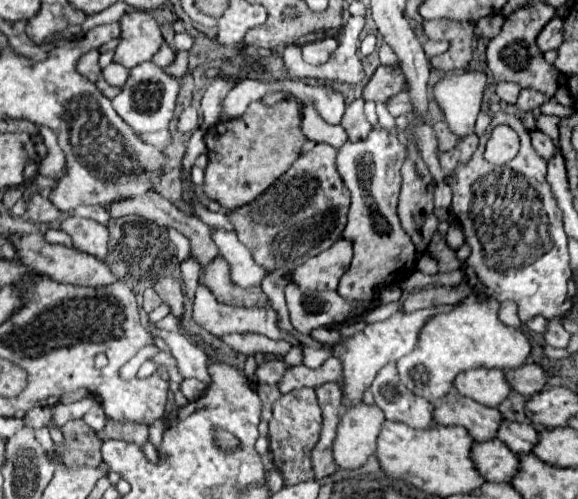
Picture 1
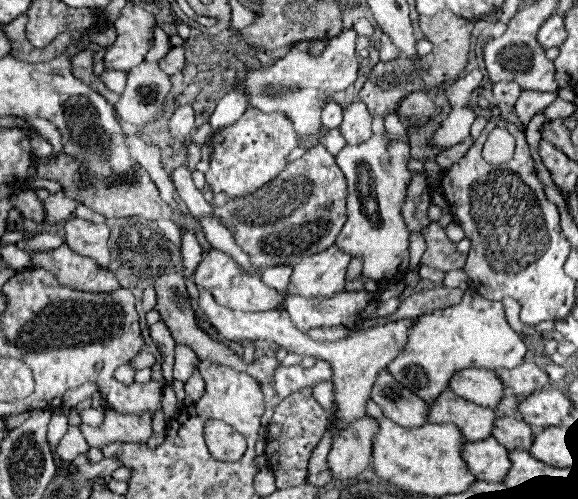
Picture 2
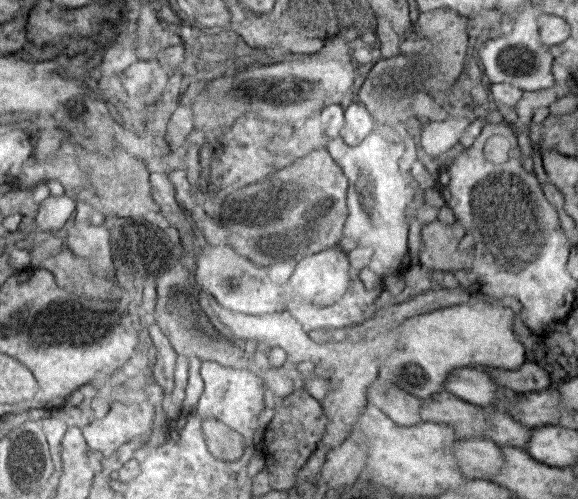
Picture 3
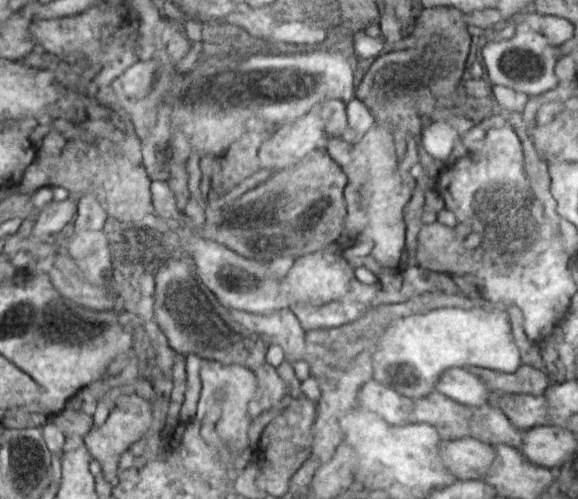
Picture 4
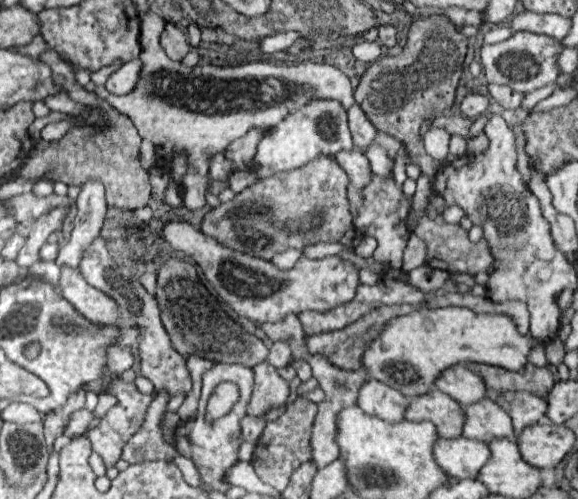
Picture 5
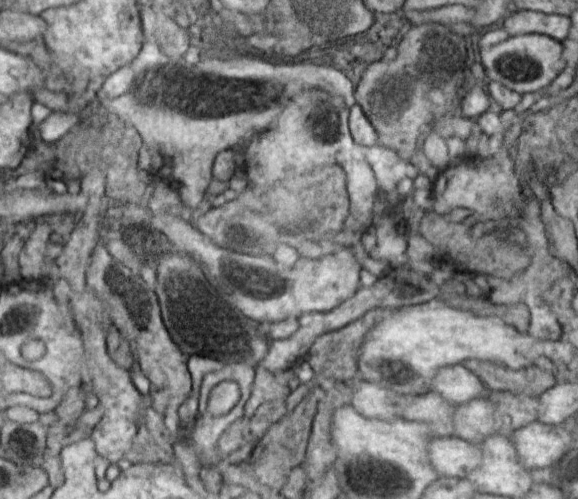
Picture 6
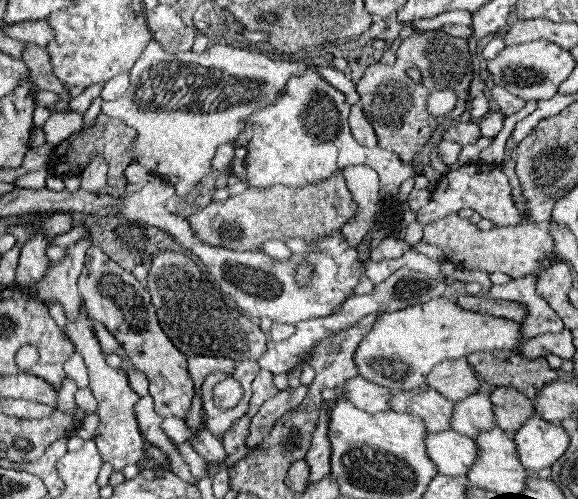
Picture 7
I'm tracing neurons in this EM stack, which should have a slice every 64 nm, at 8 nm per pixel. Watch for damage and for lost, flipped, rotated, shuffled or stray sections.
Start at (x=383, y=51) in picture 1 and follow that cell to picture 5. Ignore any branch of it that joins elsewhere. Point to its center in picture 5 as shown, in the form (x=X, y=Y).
(x=388, y=36)

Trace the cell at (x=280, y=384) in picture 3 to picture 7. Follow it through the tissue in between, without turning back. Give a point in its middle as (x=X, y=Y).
(x=264, y=386)

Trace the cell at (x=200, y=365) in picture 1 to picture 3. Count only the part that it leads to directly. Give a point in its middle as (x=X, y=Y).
(x=181, y=375)

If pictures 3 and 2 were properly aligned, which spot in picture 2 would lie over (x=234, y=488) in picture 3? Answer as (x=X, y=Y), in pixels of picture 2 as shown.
(x=234, y=488)

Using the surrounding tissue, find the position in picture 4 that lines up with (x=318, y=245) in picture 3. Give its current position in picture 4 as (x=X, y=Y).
(x=315, y=244)

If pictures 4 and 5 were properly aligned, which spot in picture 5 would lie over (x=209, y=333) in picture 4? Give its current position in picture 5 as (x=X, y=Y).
(x=210, y=336)

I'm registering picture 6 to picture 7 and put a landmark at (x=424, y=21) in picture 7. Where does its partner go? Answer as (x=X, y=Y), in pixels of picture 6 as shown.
(x=423, y=17)

